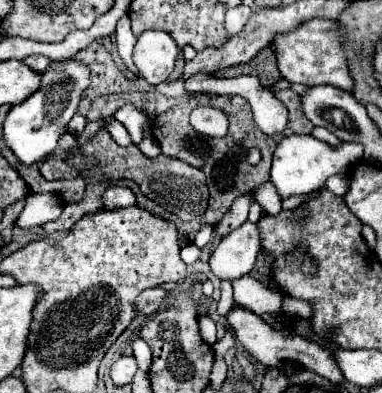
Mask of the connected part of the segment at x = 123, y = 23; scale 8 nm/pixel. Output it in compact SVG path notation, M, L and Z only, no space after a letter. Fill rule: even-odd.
M122 16L118 20L118 26L116 26L116 46L118 46L118 54L120 58L124 60L124 64L132 70L132 72L139 77L139 71L137 68L134 68L132 64L132 48L136 44L136 36L132 34L130 30L130 20L128 16Z

